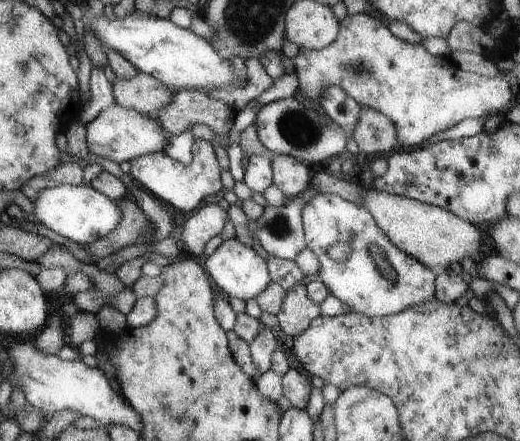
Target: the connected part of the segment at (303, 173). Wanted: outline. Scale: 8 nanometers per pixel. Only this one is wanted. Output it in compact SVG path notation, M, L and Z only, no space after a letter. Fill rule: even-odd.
M275 154L270 161L272 183L287 199L297 196L310 183L311 175L303 162L292 156Z

